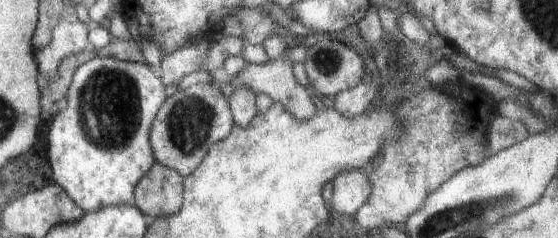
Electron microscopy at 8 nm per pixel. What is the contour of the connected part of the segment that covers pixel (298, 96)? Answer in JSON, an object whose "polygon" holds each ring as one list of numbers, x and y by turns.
{"polygon":[[281,54,278,58,271,59,266,64,247,64,239,73,232,76,231,86,235,88,249,88,254,95,265,93,273,99,275,104,279,104,286,113,289,112,295,119,305,120,311,119,317,112,320,105,315,105,311,101,309,91,303,87,294,76,294,62,292,62,287,54]]}

